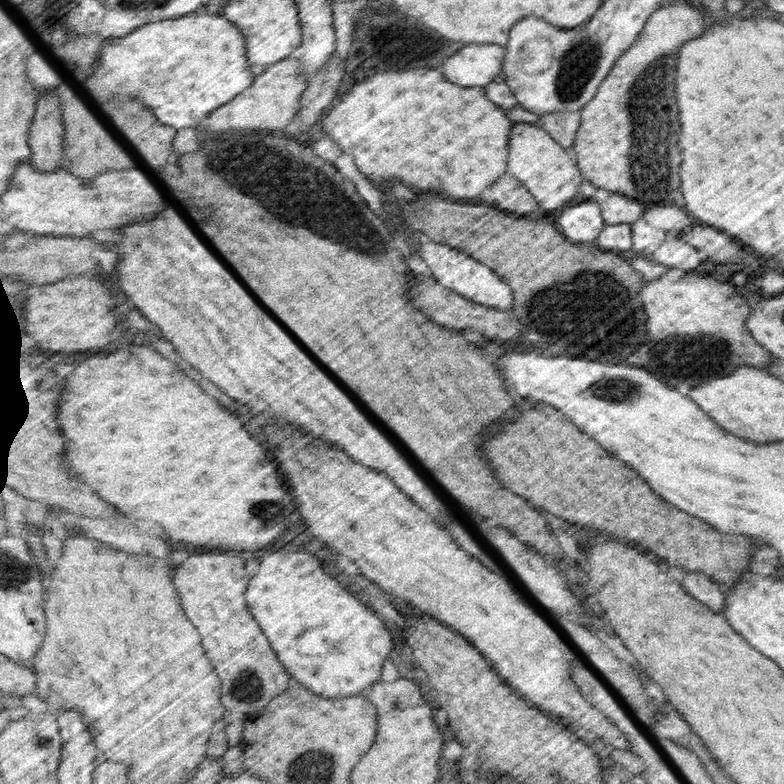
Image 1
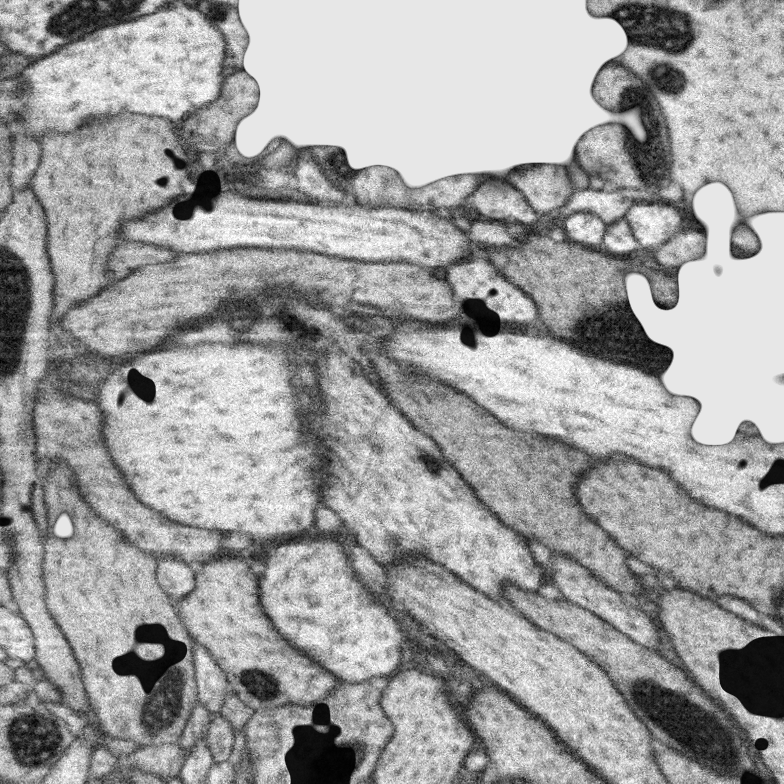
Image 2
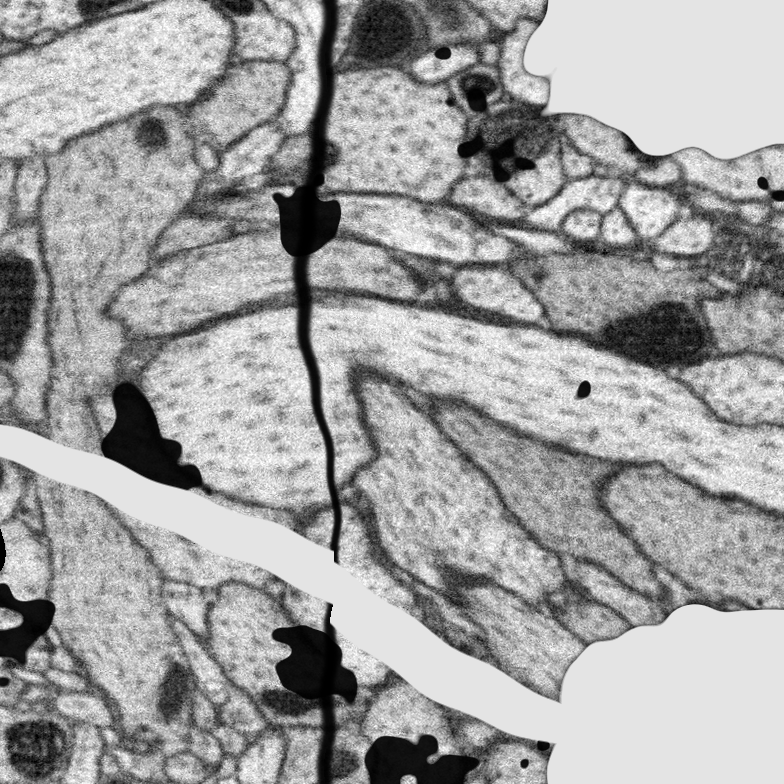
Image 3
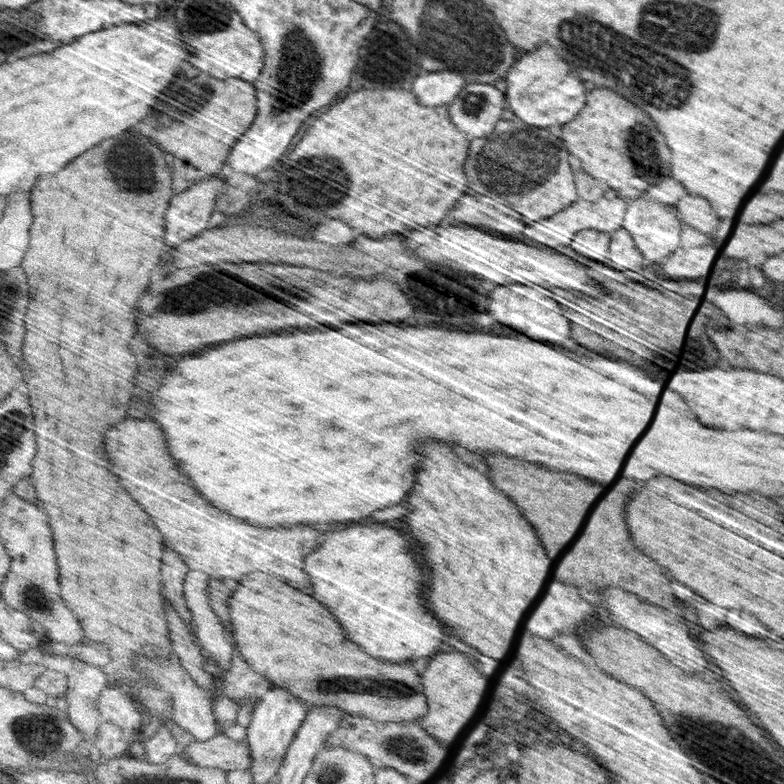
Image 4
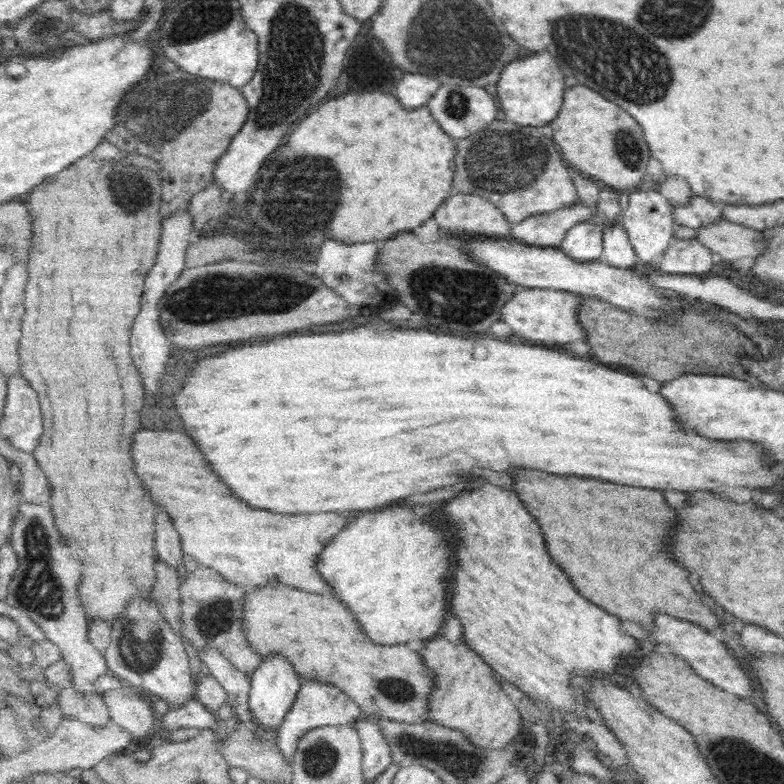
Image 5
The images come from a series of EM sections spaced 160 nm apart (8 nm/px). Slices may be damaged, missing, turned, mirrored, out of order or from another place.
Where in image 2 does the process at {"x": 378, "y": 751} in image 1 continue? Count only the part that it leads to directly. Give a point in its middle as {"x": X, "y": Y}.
{"x": 421, "y": 765}

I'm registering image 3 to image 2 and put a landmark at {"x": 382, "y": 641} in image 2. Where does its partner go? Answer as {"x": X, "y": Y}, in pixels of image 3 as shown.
{"x": 355, "y": 664}

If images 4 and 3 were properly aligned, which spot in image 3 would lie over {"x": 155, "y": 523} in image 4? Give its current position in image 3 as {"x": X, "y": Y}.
{"x": 155, "y": 538}

